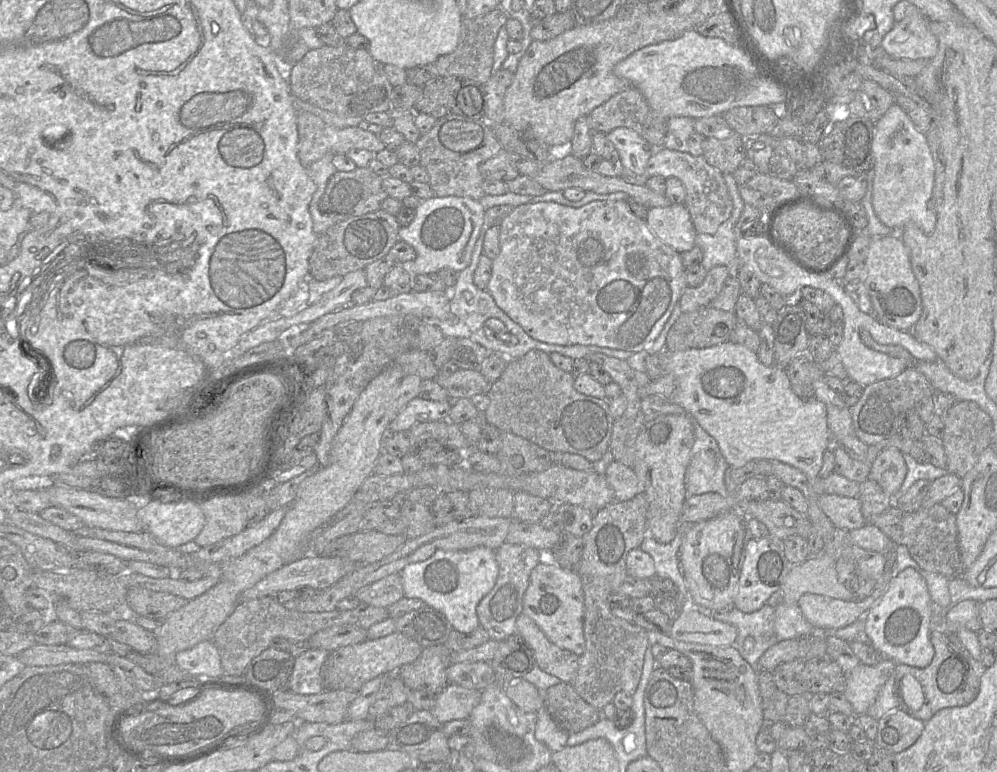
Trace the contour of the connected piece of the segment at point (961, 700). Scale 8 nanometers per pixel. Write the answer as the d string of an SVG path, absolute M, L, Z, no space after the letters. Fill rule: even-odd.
M943 627L932 628L930 641L934 646L934 657L930 665L925 668L896 665L898 709L924 722L930 720L941 709L971 704L979 694L981 678L965 655L950 641Z

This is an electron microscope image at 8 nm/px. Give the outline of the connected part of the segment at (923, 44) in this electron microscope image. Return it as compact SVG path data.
M910 4L905 16L883 37L882 50L895 59L931 60L938 51L938 39L929 28L925 15Z

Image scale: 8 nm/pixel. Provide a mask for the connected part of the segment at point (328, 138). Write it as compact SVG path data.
M303 110L297 111L298 129L298 157L302 166L308 169L314 162L320 160L327 153L346 154L353 149L369 150L377 153L385 149L385 145L378 135L363 130L358 126L337 128L325 123L320 117Z

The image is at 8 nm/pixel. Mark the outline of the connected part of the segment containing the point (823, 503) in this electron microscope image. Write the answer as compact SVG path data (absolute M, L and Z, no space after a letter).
M823 494L818 498L818 505L836 528L850 531L867 523L859 498Z

